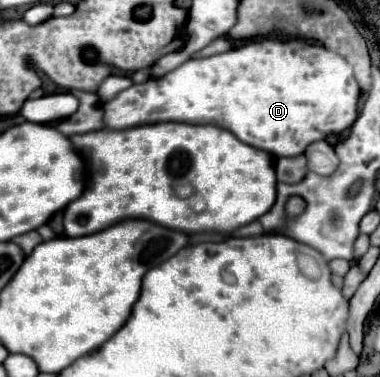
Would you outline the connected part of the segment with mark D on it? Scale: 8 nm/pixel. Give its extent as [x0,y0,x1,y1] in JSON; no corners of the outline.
[105,38,359,156]

